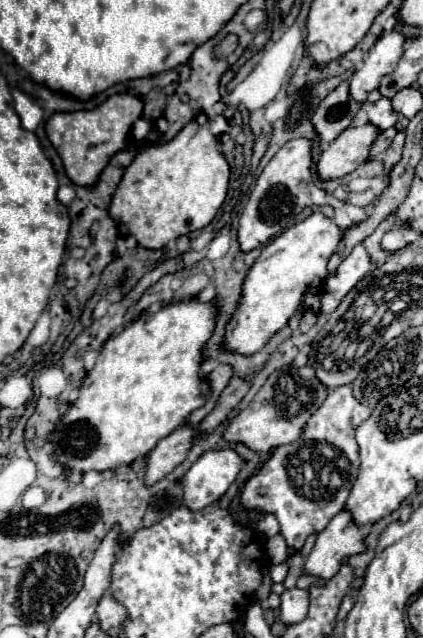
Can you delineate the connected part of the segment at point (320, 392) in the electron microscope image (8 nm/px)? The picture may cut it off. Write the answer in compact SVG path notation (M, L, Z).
M288 365L268 377L268 381L256 393L252 403L230 421L224 437L232 443L244 443L258 453L268 453L270 449L288 445L296 441L300 433L304 433L308 417L312 417L312 413L320 409L324 397L328 397L328 387L320 385L320 379L316 377L316 371L310 365L302 369Z

